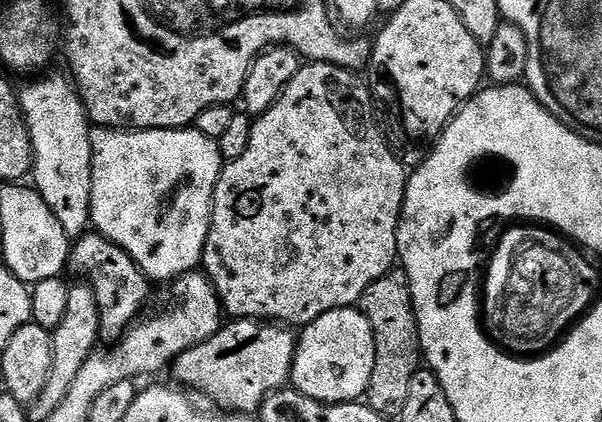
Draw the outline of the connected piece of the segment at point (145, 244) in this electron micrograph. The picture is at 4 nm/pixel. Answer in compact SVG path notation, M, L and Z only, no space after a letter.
M186 127L184 129L142 129L134 131L132 129L102 129L94 128L91 132L91 151L93 152L93 162L91 163L91 215L89 220L92 228L103 234L108 241L115 243L136 263L141 272L149 278L150 282L166 281L172 283L185 273L194 272L201 265L201 256L207 243L209 234L209 224L213 218L213 196L217 180L223 168L221 152L216 141L212 141L207 135L203 135L196 127Z

